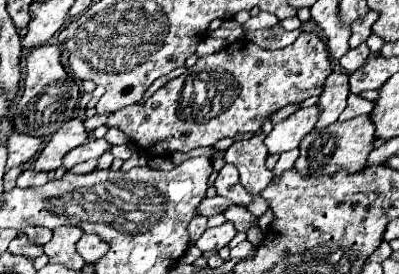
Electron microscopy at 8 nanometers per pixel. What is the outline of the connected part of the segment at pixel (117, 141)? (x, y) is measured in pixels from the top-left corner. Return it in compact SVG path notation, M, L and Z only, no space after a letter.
M115 127L110 128L104 138L111 144L111 146L122 145L128 142L127 136Z

